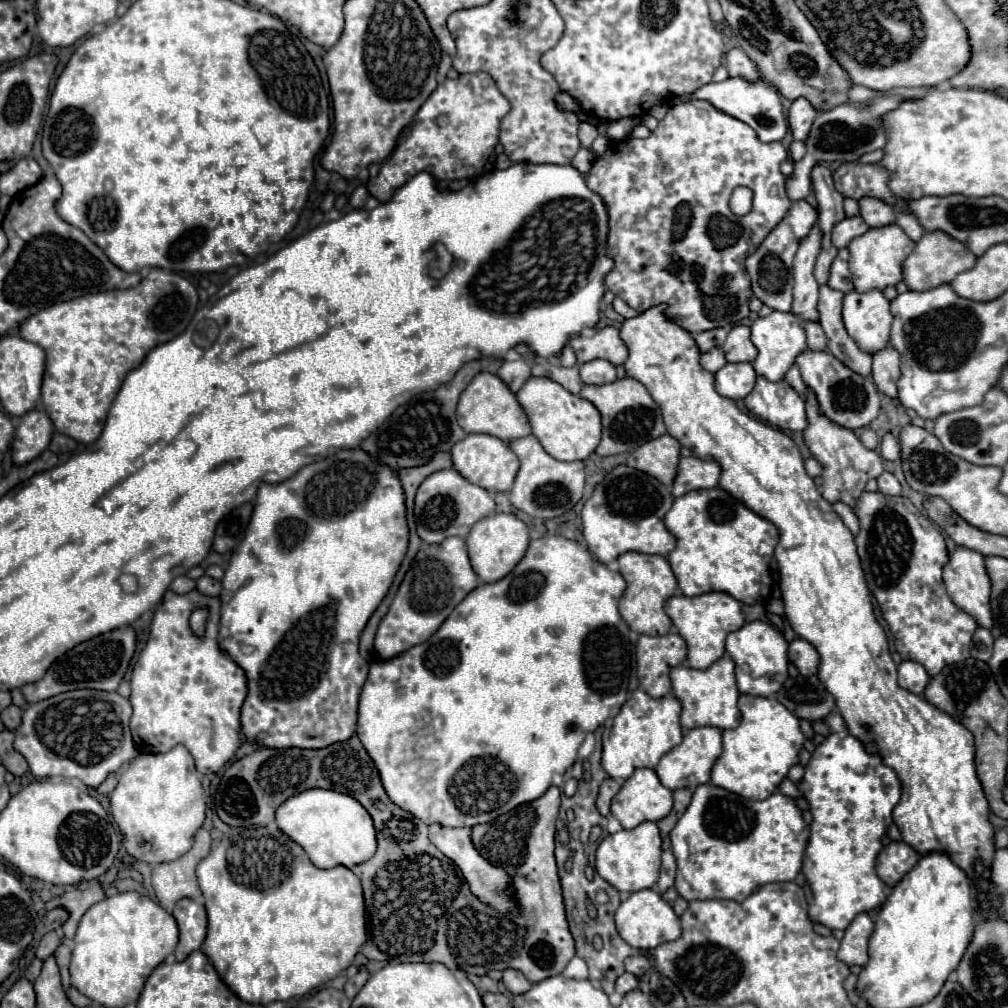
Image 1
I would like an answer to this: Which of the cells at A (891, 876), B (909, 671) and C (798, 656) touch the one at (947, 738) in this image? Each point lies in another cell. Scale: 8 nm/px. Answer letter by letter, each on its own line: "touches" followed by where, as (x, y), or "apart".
A: touches (911, 847)
B: touches (901, 686)
C: touches (815, 649)

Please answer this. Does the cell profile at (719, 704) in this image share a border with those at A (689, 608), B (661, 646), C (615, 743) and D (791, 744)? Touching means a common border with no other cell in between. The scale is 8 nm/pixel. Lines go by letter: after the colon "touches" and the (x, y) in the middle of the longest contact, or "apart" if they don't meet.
A: touches (704, 668)
B: touches (669, 675)
C: touches (681, 710)
D: touches (740, 715)

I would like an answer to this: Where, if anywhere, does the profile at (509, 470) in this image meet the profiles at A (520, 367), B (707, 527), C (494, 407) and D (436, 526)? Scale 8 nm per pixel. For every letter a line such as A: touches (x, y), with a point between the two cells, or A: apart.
A: apart
B: apart
C: touches (488, 434)
D: touches (471, 482)

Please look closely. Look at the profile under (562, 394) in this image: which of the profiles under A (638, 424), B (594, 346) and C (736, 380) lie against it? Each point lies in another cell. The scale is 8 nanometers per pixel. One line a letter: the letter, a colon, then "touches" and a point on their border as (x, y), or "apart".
A: touches (600, 418)
B: apart
C: apart

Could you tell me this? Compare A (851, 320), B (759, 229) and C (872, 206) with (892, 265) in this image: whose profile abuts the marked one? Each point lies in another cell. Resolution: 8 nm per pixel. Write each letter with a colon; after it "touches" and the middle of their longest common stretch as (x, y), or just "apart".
A: touches (867, 290)
B: apart
C: touches (883, 226)

